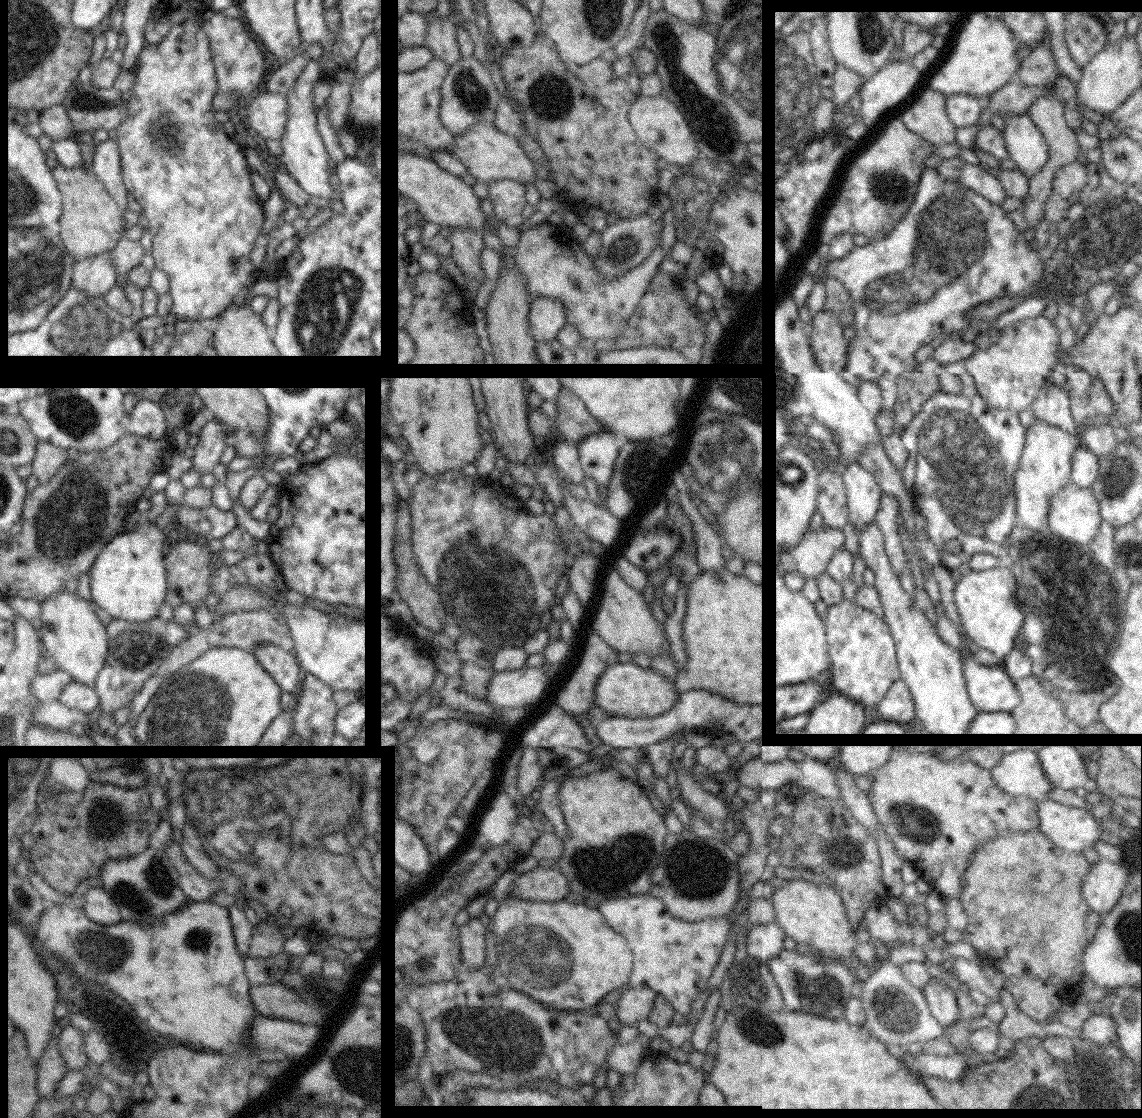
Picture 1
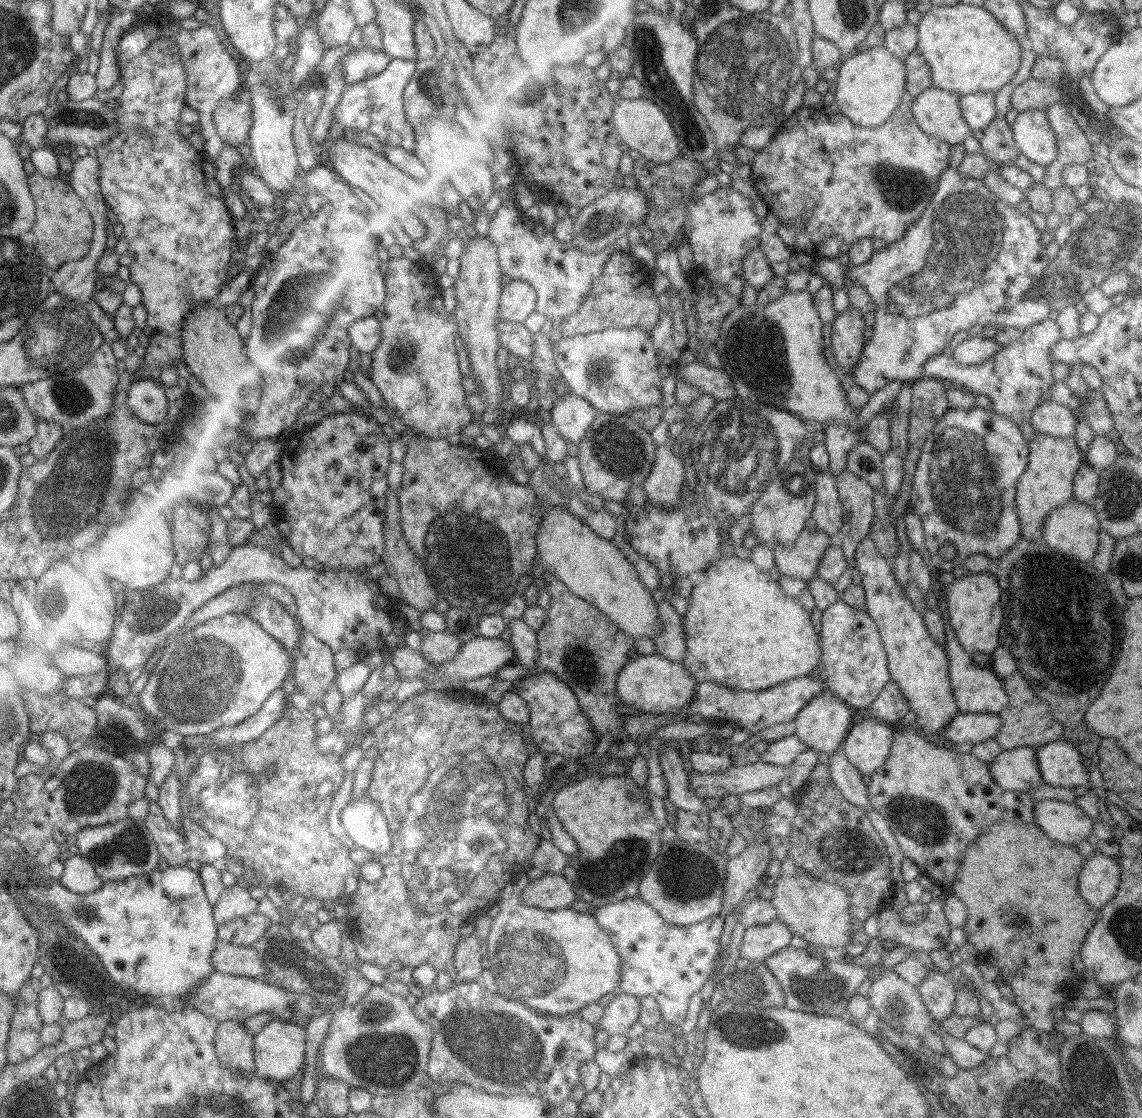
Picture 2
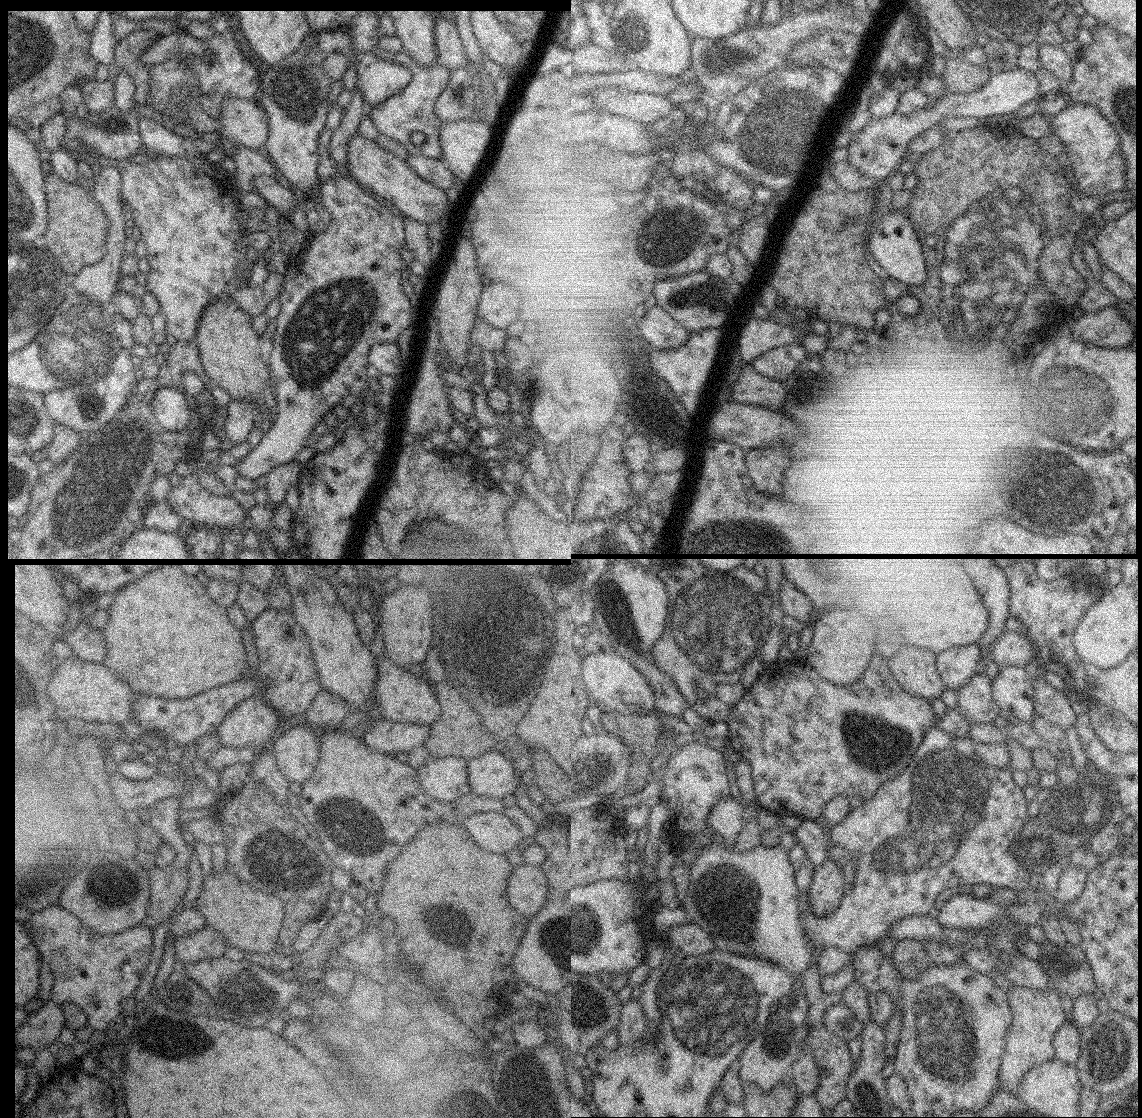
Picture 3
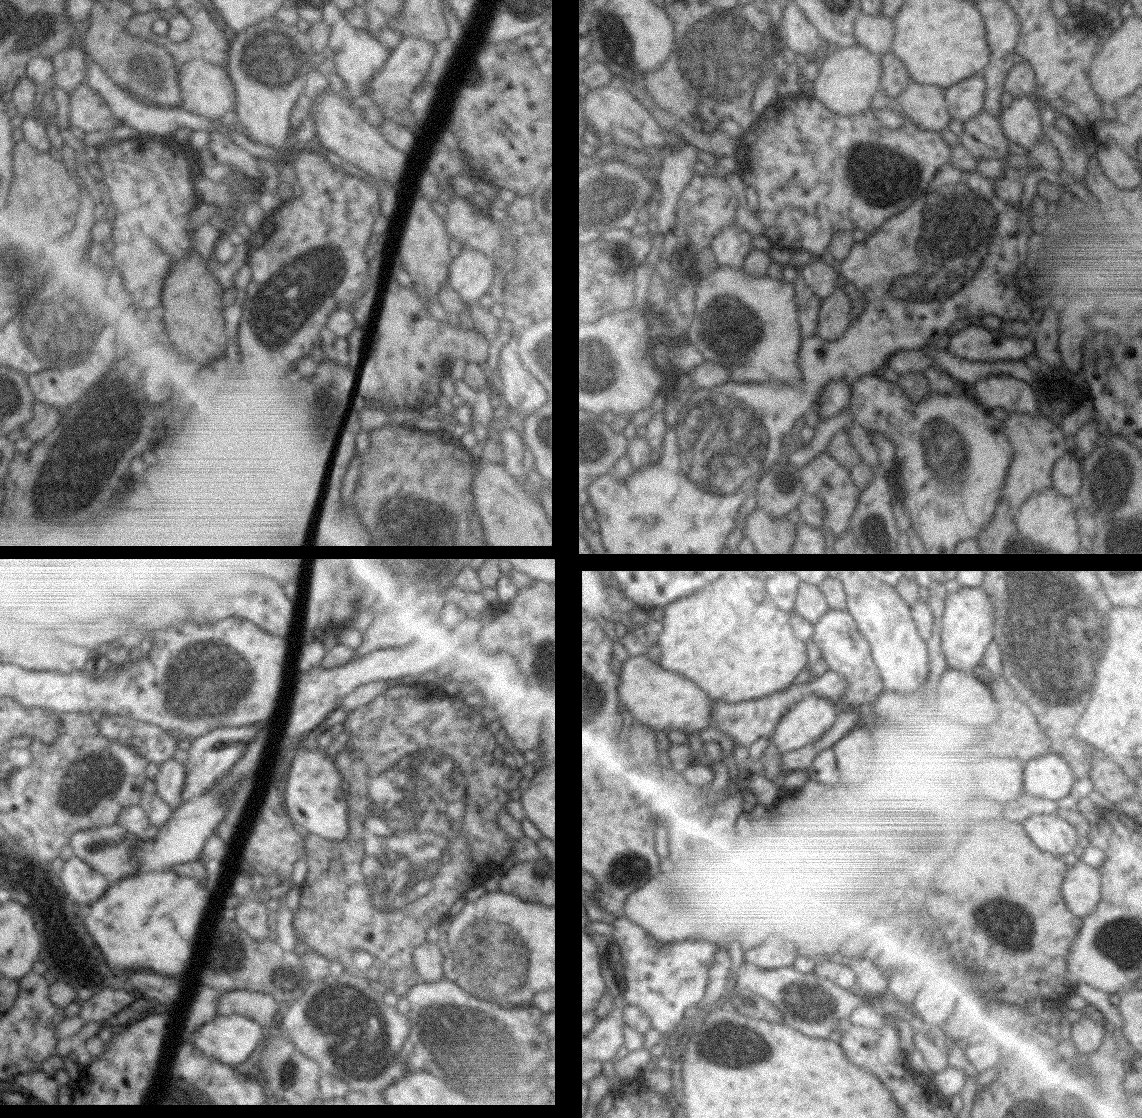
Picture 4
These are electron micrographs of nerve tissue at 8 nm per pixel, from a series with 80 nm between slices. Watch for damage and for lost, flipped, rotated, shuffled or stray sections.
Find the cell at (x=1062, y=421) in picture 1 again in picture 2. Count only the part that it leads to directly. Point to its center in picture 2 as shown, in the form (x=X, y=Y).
(x=1056, y=420)

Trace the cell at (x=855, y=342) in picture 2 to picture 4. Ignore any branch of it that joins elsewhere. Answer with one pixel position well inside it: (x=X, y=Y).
(x=836, y=310)

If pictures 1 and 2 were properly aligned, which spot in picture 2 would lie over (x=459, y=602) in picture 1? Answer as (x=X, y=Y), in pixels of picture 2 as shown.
(x=442, y=573)

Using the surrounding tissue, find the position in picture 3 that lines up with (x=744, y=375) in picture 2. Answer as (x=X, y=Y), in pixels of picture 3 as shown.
(x=719, y=932)

